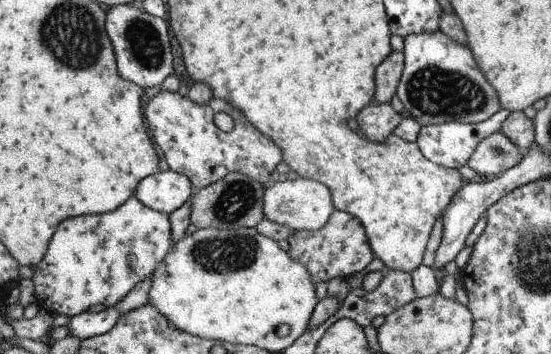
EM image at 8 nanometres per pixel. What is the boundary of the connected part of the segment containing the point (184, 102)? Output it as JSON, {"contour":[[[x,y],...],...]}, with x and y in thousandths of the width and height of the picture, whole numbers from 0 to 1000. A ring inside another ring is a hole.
{"contour":[[[294,254],[269,282],[260,316],[267,373],[281,412],[292,418],[303,469],[314,486],[336,494],[352,540],[372,531],[412,489],[437,489],[483,525],[492,483],[512,452],[495,398],[456,356],[436,311],[401,280],[385,277],[376,299],[358,299],[339,271]],[[394,316],[408,316],[423,342],[417,373],[401,370],[387,347]]]}

